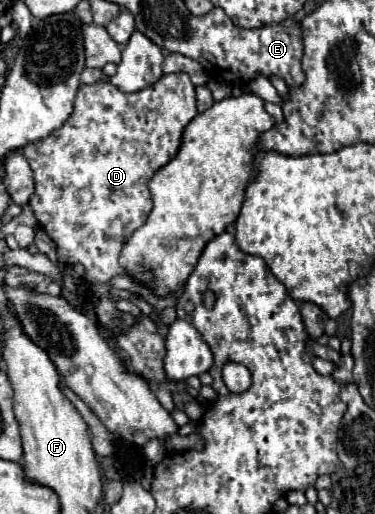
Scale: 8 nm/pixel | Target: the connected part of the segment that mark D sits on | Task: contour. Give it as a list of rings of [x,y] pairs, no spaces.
[[[184,72],[164,74],[156,84],[132,94],[118,90],[110,82],[96,82],[92,86],[82,84],[74,102],[74,112],[60,126],[60,130],[54,130],[48,138],[30,142],[22,148],[22,154],[28,158],[36,180],[36,192],[30,200],[34,216],[38,218],[40,228],[54,240],[58,260],[64,266],[80,262],[86,268],[86,300],[94,304],[98,326],[106,340],[110,340],[110,332],[116,330],[112,320],[122,316],[122,312],[116,310],[116,302],[108,298],[110,278],[116,274],[126,274],[118,264],[118,254],[132,232],[144,224],[152,210],[152,196],[148,190],[150,178],[178,152],[182,130],[196,114],[194,84]]]

